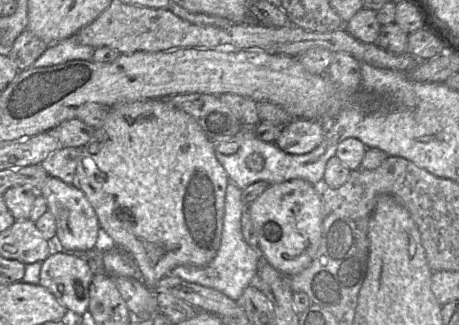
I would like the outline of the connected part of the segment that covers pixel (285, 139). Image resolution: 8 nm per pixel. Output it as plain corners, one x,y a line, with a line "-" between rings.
295,118
282,127
275,143
286,153
306,154
321,144
325,130
320,120

